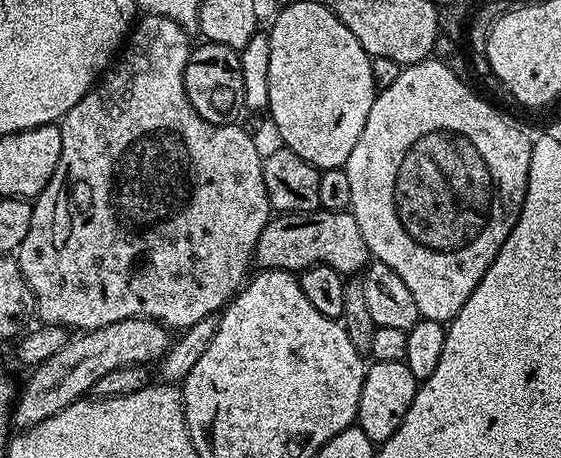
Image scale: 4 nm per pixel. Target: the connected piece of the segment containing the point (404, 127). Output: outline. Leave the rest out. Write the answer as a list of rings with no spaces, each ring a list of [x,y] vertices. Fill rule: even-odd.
[[[434,58],[423,60],[420,64],[406,65],[391,86],[378,90],[369,110],[369,118],[365,118],[365,130],[361,130],[361,138],[357,138],[357,146],[353,146],[353,154],[349,154],[345,165],[349,174],[351,195],[349,211],[361,230],[361,238],[365,238],[368,253],[378,263],[394,270],[400,276],[401,282],[409,286],[409,294],[413,294],[413,302],[417,302],[417,310],[424,320],[449,322],[458,314],[461,306],[465,306],[469,294],[473,294],[477,282],[485,278],[485,270],[489,270],[493,258],[497,258],[505,238],[509,238],[523,209],[523,199],[527,193],[532,137],[527,137],[509,117],[502,116],[489,101],[482,100],[467,83],[466,79],[453,74],[448,66]]]

